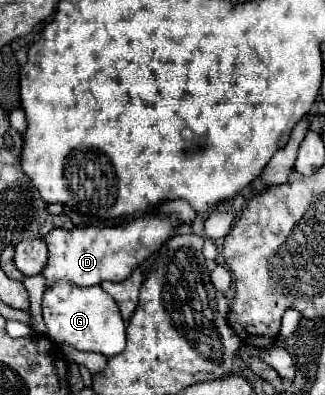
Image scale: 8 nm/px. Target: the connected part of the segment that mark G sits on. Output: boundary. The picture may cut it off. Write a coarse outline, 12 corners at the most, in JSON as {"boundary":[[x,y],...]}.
{"boundary":[[60,281],[42,315],[58,345],[104,357],[126,345],[116,301]]}

